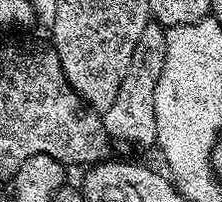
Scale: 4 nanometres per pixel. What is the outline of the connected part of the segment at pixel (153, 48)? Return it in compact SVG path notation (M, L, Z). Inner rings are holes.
M150 22L146 30L142 30L138 46L134 46L134 54L130 58L130 70L126 70L122 86L118 86L118 98L114 98L114 102L110 102L110 106L102 112L104 131L113 141L121 140L124 144L150 144L150 146L156 144L154 90L158 86L158 78L162 74L165 60L165 25Z

